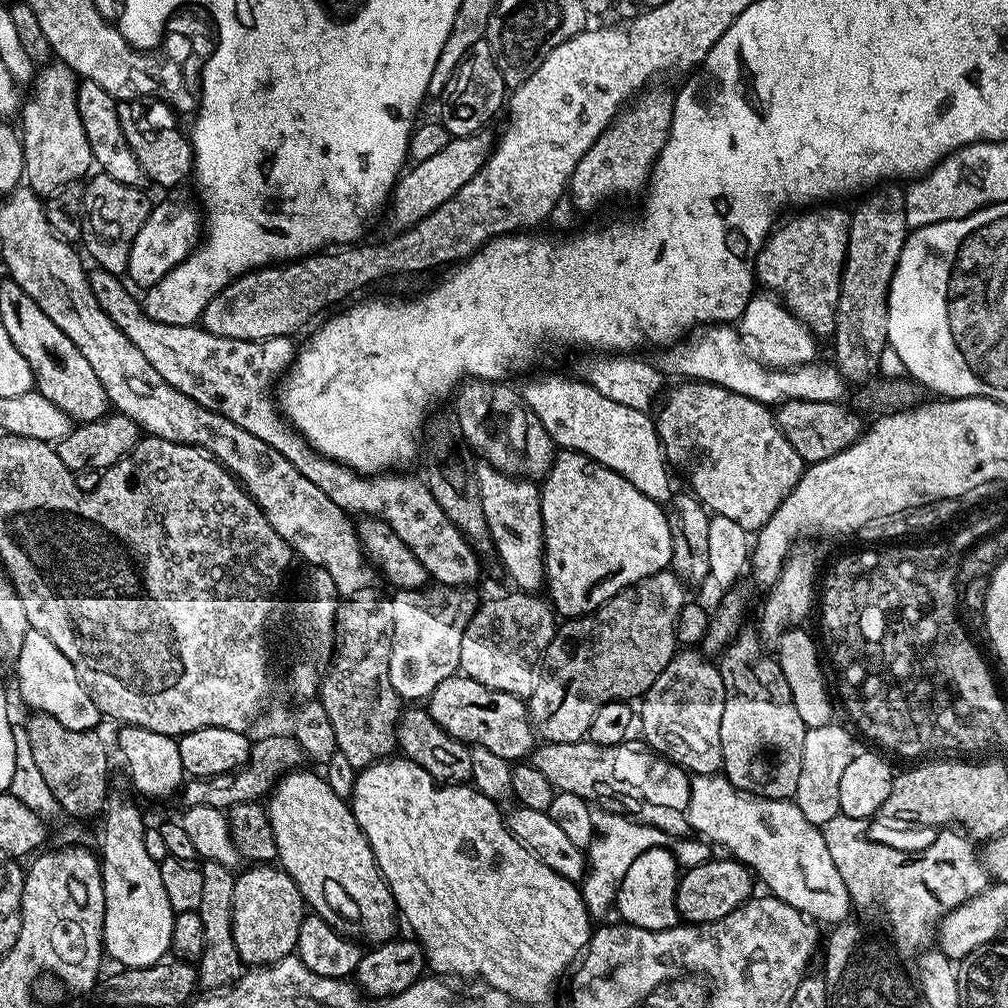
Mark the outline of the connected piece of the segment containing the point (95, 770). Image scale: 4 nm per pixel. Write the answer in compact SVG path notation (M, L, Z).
M32 712L29 720L23 721L23 727L30 740L30 751L34 754L35 765L42 772L54 798L60 803L61 809L72 816L92 816L100 807L105 807L104 799L108 796L108 748L99 735L99 731L79 732L66 730L58 718L50 718L41 712Z

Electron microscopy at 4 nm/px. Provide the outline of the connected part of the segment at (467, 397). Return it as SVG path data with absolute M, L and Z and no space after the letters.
M469 378L459 385L454 396L455 400L454 418L460 424L464 442L483 463L494 466L499 472L504 472L508 476L518 476L521 480L543 481L552 468L552 461L556 459L558 445L552 441L542 422L538 422L534 413L518 399L517 389L515 392L508 382Z

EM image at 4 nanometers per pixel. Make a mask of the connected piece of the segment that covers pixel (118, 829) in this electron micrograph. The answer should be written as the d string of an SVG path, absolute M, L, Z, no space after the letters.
M116 804L112 809L107 809L108 817L104 820L104 852L102 851L102 871L104 873L104 931L102 933L102 948L112 960L117 960L121 969L125 968L145 968L161 963L169 955L172 947L172 918L173 911L170 906L170 898L166 898L166 889L162 886L162 874L159 863L146 854L146 842L144 841L144 829L146 821L140 817L140 812L132 804Z

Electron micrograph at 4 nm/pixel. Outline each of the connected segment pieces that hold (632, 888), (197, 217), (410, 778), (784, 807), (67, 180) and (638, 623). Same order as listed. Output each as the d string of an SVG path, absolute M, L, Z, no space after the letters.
M654 847L640 854L631 863L626 876L617 888L614 912L626 924L633 924L642 930L657 932L677 927L676 886L678 863L667 847Z
M168 194L165 200L160 200L151 205L148 217L138 230L138 238L134 238L134 246L130 246L130 262L128 263L127 279L147 290L167 274L174 270L185 260L193 248L196 247L202 236L202 212L197 201L188 196L176 196L180 194Z
M405 758L381 759L358 772L356 785L350 797L350 807L358 826L366 834L370 842L370 850L374 850L374 858L380 867L385 882L392 890L399 915L412 927L411 935L424 947L424 959L427 967L436 974L453 972L456 976L481 976L490 987L520 1004L544 1004L548 995L556 988L560 975L588 947L588 940L594 931L594 920L589 915L588 906L583 900L581 889L573 881L562 878L550 866L543 864L529 848L519 844L512 837L505 817L500 816L497 801L491 800L484 793L477 792L472 786L465 784L440 784L432 780L430 774L421 766Z
M723 774L693 775L686 815L689 829L701 841L725 848L731 859L755 873L771 895L794 906L794 910L816 922L825 920L828 926L849 919L854 905L838 866L834 866L834 858L830 858L823 831L806 822L806 814L792 800L766 800L741 792Z
M49 62L37 71L31 81L32 97L23 101L24 180L27 187L41 198L52 196L62 190L62 186L83 181L93 171L90 142L86 142L82 118L78 118L79 85L80 80L70 66Z
M665 570L638 582L632 588L622 590L597 612L565 619L557 627L544 653L542 675L537 679L532 695L526 700L528 718L541 741L549 744L581 743L588 735L590 722L594 722L594 714L598 714L598 706L606 706L606 702L611 700L631 701L632 696L643 697L678 651L676 623L686 603L684 591L686 588L680 577L671 570Z

